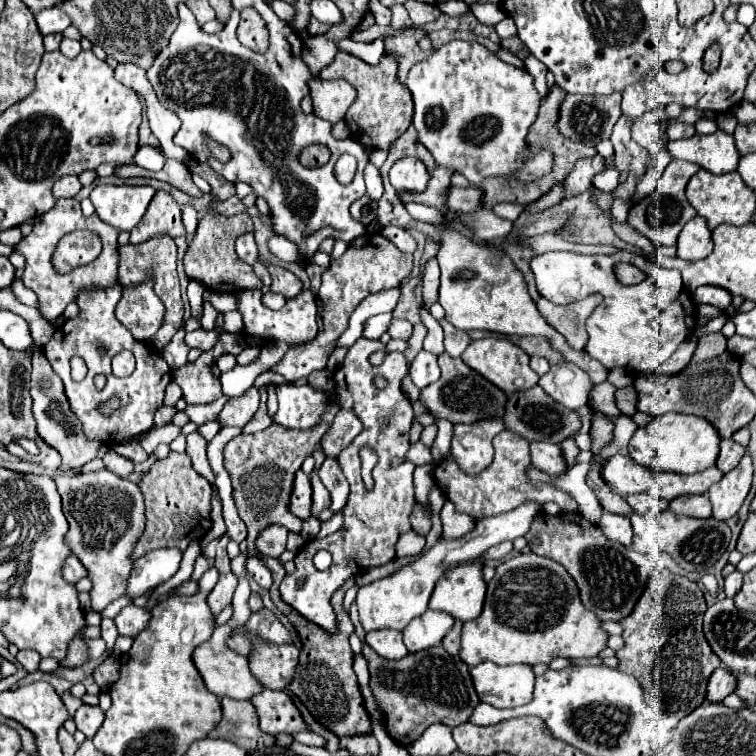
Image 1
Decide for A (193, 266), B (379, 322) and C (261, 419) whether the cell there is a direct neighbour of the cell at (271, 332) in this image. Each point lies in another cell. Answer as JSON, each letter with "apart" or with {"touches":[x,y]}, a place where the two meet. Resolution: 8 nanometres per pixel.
{"A":{"touches":[247,289]},"B":"apart","C":"apart"}

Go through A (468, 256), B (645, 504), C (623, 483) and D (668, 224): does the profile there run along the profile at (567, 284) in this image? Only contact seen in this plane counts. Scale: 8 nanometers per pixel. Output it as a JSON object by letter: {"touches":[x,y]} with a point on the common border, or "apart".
{"A":{"touches":[596,360]},"B":"apart","C":"apart","D":"apart"}

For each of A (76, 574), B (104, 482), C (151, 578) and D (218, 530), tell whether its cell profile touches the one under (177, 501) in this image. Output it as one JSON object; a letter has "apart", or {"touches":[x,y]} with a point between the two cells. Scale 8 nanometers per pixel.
{"A":"apart","B":{"touches":[145,521]},"C":{"touches":[159,548]},"D":{"touches":[210,512]}}

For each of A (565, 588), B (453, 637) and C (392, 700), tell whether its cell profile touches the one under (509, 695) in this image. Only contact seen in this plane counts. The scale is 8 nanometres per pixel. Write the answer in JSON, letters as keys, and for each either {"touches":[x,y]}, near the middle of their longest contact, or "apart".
{"A":{"touches":[500,664]},"B":"apart","C":{"touches":[473,685]}}

